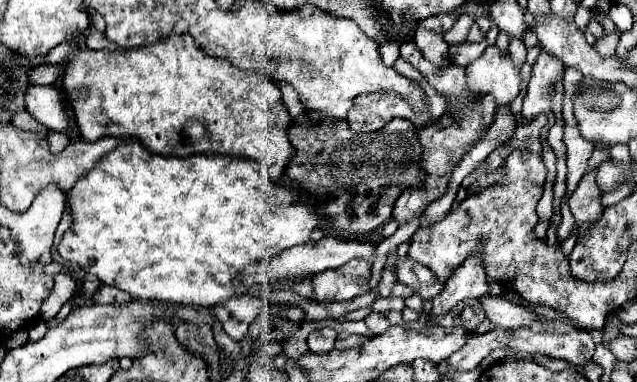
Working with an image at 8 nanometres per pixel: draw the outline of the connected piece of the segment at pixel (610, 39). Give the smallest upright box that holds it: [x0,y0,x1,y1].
[594,34,620,58]

